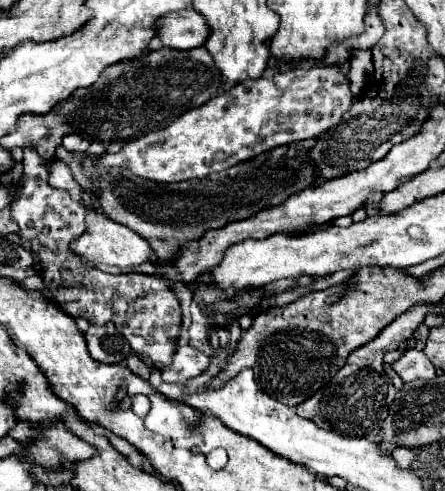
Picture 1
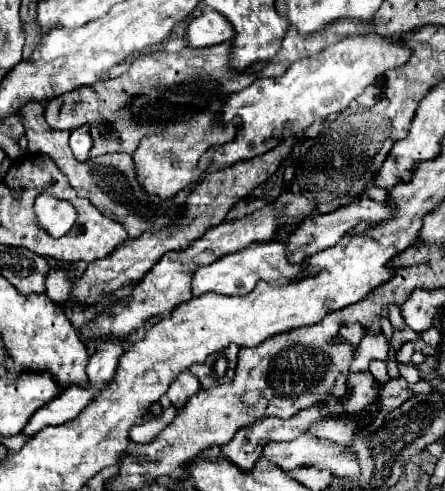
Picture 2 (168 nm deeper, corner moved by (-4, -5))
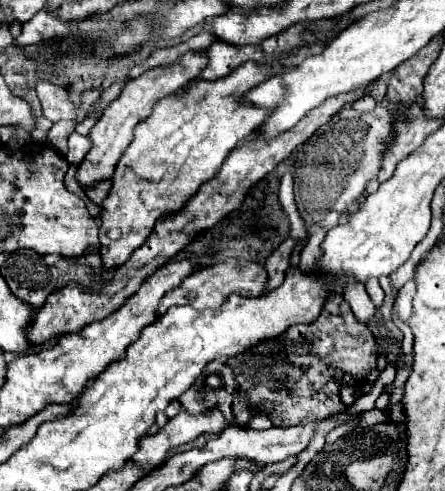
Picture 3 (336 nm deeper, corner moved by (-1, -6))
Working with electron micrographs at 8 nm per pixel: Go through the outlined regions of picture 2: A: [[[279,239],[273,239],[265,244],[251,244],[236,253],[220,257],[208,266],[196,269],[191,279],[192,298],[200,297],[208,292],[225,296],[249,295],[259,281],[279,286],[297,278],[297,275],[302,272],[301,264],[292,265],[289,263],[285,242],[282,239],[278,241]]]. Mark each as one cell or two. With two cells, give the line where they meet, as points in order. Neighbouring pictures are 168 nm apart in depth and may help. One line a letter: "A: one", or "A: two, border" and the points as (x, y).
A: one

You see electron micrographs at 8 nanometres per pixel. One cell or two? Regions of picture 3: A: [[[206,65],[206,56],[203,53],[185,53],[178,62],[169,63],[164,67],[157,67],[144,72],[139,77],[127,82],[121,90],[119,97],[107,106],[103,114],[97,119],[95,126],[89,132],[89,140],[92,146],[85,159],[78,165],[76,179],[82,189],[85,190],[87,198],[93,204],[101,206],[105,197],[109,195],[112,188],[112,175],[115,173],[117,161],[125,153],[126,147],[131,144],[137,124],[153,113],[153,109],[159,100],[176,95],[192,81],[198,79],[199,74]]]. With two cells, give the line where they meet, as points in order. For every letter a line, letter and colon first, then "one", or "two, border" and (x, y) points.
A: two, border (111, 177), (98, 179), (83, 187)

